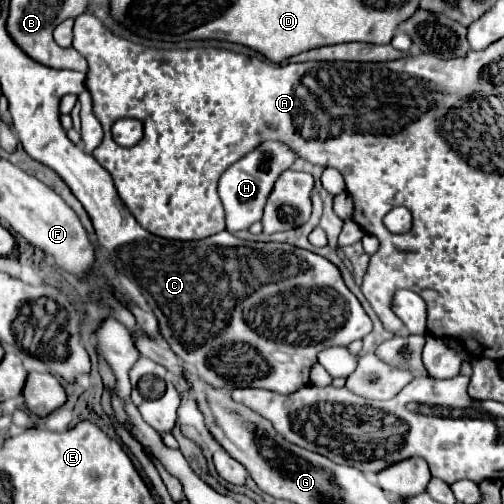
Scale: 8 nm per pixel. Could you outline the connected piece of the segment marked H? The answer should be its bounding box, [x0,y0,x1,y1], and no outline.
[219,142,297,232]

